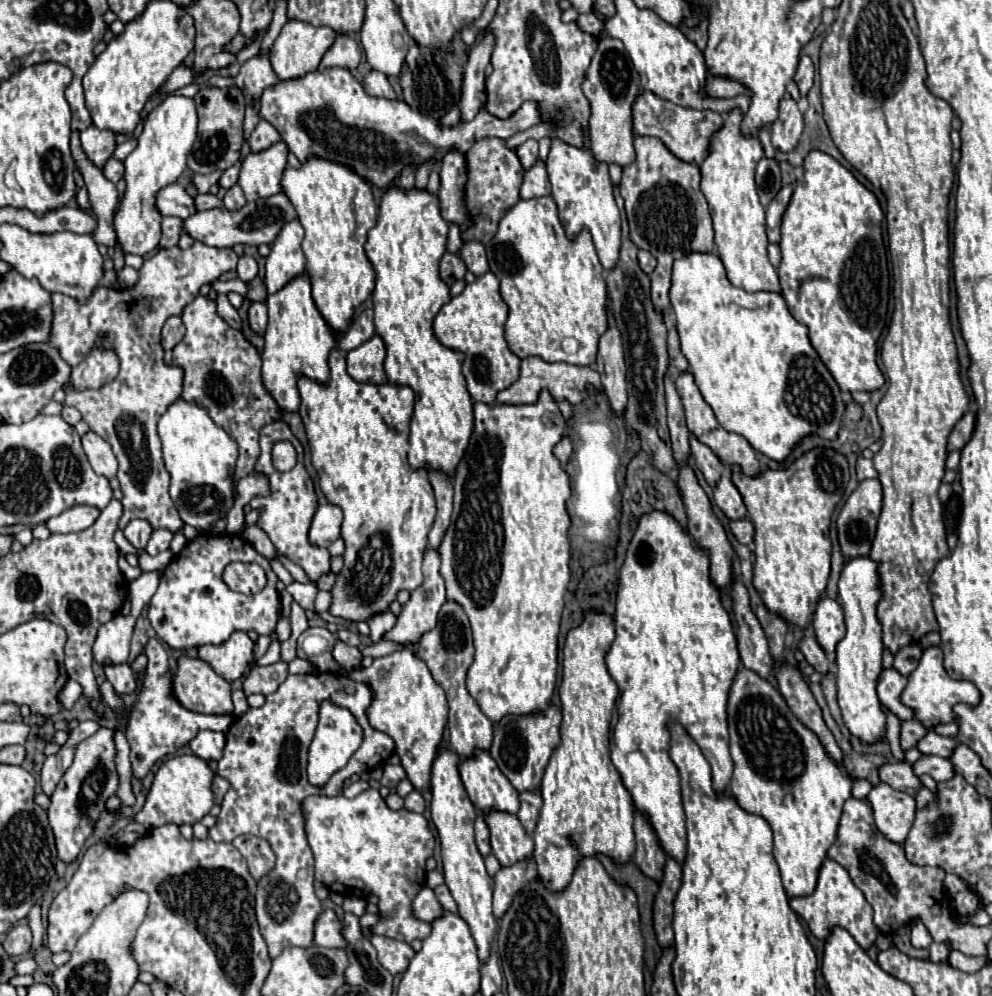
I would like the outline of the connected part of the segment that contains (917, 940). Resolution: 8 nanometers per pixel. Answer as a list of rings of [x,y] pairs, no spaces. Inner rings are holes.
[[[918,920],[912,924],[912,946],[914,948],[928,948],[932,944],[932,936],[928,934],[926,926]]]

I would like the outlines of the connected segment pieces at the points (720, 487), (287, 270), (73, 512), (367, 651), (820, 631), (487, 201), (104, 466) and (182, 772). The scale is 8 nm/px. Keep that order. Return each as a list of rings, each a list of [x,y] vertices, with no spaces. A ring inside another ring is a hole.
[[[724,472],[720,482],[714,488],[714,502],[718,504],[718,508],[726,514],[728,520],[740,520],[746,518],[746,506],[742,502],[740,492],[736,490],[730,472]]]
[[[298,220],[288,222],[278,234],[270,256],[266,258],[264,284],[268,294],[282,290],[290,280],[298,278],[298,274],[304,274],[306,258],[300,248],[302,238],[304,238],[304,228]]]
[[[72,506],[66,512],[62,512],[60,516],[54,516],[46,522],[50,532],[82,532],[86,528],[90,528],[96,518],[98,518],[100,510],[94,506]]]
[[[382,640],[382,642],[378,642],[378,644],[372,644],[372,646],[364,648],[362,654],[364,654],[364,656],[372,656],[372,658],[380,658],[380,656],[392,654],[392,652],[396,652],[396,650],[402,650],[402,646],[396,644],[396,642],[384,642],[384,640]]]
[[[824,596],[818,602],[816,614],[814,614],[814,632],[816,638],[820,642],[820,646],[832,654],[836,648],[836,642],[840,642],[840,638],[844,638],[846,630],[844,630],[844,612],[838,600]]]
[[[480,138],[474,146],[464,154],[466,168],[468,168],[468,182],[466,182],[466,208],[470,214],[470,228],[462,232],[462,240],[476,240],[488,244],[496,230],[500,218],[520,200],[518,190],[522,184],[524,168],[518,156],[504,146],[502,138]]]
[[[88,432],[86,436],[82,436],[82,444],[84,444],[86,456],[90,460],[90,466],[94,468],[96,474],[106,476],[106,478],[116,476],[118,462],[116,462],[116,456],[114,456],[110,444],[104,438],[100,438],[94,432]]]
[[[174,756],[168,762],[160,766],[160,770],[154,776],[150,794],[146,798],[144,808],[134,816],[134,822],[156,828],[164,824],[194,824],[200,822],[210,808],[214,806],[214,794],[212,794],[212,778],[214,772],[208,768],[208,764],[198,756]]]

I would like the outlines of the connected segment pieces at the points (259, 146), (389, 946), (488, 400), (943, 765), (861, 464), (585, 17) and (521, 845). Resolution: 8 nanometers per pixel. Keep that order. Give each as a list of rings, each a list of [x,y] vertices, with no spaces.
[[[262,118],[250,136],[250,148],[252,148],[252,152],[260,152],[260,150],[266,150],[268,146],[276,144],[278,140],[280,140],[280,134],[276,132],[276,128]]]
[[[372,936],[372,946],[378,950],[378,962],[394,976],[402,974],[408,968],[408,962],[414,958],[414,950],[410,944],[388,938],[388,936]]]
[[[488,272],[466,284],[464,292],[452,298],[434,320],[436,338],[452,350],[466,356],[462,374],[468,382],[468,392],[474,402],[484,402],[488,406],[496,404],[496,394],[506,390],[520,376],[520,358],[510,352],[504,340],[504,324],[508,318],[508,306],[500,298],[500,282]]]
[[[922,756],[912,768],[918,776],[930,774],[936,782],[942,782],[942,780],[948,780],[954,776],[952,762],[948,762],[948,758],[940,758],[940,756]]]
[[[858,456],[856,472],[858,472],[858,480],[866,480],[866,478],[876,478],[876,476],[878,476],[872,460],[866,460],[866,458],[862,458],[862,456]]]
[[[580,14],[578,16],[578,26],[582,28],[582,30],[586,30],[586,32],[590,32],[590,34],[600,34],[600,30],[604,28],[604,20],[600,20],[598,16],[594,16],[594,14]]]
[[[490,812],[486,814],[486,822],[492,836],[492,852],[500,866],[512,866],[524,858],[532,858],[534,840],[526,834],[514,814]]]

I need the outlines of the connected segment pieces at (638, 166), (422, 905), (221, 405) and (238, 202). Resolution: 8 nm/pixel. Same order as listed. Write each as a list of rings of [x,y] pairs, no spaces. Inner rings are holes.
[[[634,138],[636,160],[622,170],[620,196],[624,198],[626,218],[632,242],[652,252],[658,260],[652,280],[652,304],[656,312],[666,312],[670,306],[670,274],[676,258],[686,258],[692,252],[714,252],[714,230],[706,198],[700,190],[700,168],[678,160],[658,138]]]
[[[424,886],[420,890],[420,894],[414,898],[412,910],[414,910],[414,916],[424,920],[424,922],[432,922],[432,920],[436,920],[436,918],[440,918],[444,914],[434,890],[428,888],[428,886]]]
[[[198,296],[192,304],[186,306],[182,322],[186,326],[186,336],[174,348],[172,358],[172,364],[184,370],[182,398],[206,408],[210,418],[238,442],[240,456],[234,472],[234,478],[238,480],[254,470],[254,464],[260,456],[260,428],[280,418],[276,402],[262,386],[260,352],[244,338],[240,330],[230,328],[216,314],[216,304],[206,296]]]
[[[236,184],[236,186],[232,186],[230,190],[226,190],[226,192],[224,192],[222,202],[224,202],[224,208],[226,208],[226,210],[230,210],[230,212],[240,210],[240,208],[246,204],[246,198],[244,198],[242,188]]]

